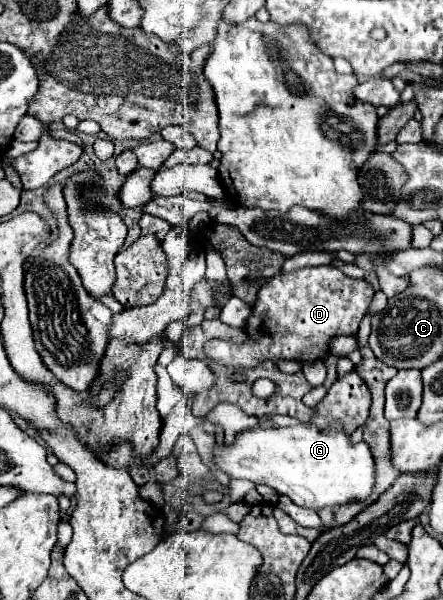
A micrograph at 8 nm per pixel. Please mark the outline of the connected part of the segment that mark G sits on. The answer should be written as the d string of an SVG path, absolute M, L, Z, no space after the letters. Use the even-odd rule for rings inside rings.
M296 425L296 427L278 427L264 429L254 427L236 435L232 443L214 443L212 447L216 469L224 471L230 479L248 479L254 483L266 483L276 489L280 495L288 495L296 505L308 509L334 509L346 505L352 499L366 499L374 487L374 459L364 441L352 445L350 435L342 431L342 427L320 429L316 425Z

